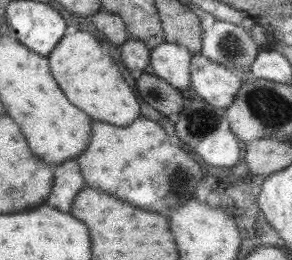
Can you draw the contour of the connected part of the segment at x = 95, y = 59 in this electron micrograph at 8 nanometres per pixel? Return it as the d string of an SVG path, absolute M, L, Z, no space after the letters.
M78 30L70 35L62 35L47 59L51 75L68 98L68 102L72 102L92 120L100 120L114 126L128 126L134 118L140 118L138 102L132 90L122 80L118 66L112 62L110 56L102 54L102 46L90 33Z

